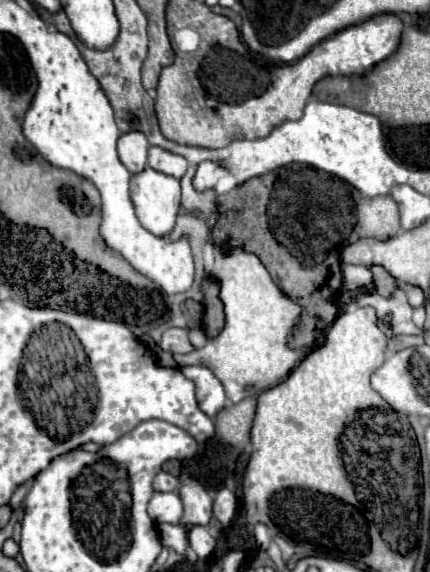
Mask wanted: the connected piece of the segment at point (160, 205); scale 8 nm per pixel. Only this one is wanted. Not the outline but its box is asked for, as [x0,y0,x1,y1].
[130,168,180,236]

